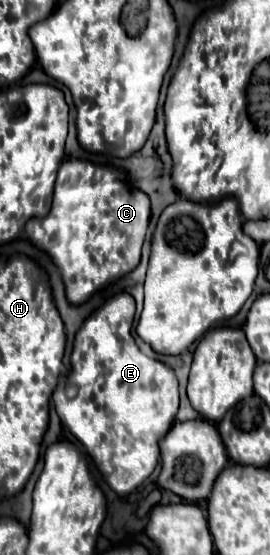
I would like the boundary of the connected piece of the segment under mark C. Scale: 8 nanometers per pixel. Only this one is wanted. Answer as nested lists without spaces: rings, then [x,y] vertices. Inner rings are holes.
[[[67,160],[63,164],[65,166],[59,168],[59,176],[55,182],[55,196],[53,196],[53,206],[49,214],[45,218],[31,218],[25,226],[25,232],[31,244],[47,252],[53,264],[59,268],[69,304],[79,306],[87,302],[89,296],[97,288],[101,288],[107,280],[111,278],[119,280],[139,264],[141,246],[147,234],[151,210],[149,210],[147,194],[135,188],[129,188],[117,170],[95,166],[87,160]]]

